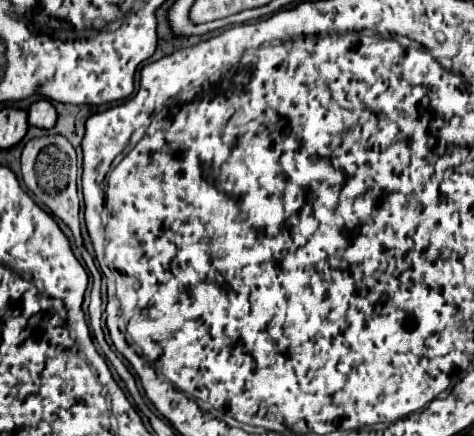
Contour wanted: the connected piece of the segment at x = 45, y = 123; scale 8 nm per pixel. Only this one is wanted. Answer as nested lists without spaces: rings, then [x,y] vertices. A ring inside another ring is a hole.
[[[39,99],[39,101],[31,103],[27,113],[29,113],[29,125],[37,125],[43,129],[51,129],[55,125],[55,119],[57,119],[53,103],[47,99]]]

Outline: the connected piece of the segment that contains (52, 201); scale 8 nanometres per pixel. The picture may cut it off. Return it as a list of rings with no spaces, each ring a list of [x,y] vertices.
[[[55,133],[55,135],[43,135],[43,137],[33,137],[25,143],[23,147],[23,153],[21,153],[21,175],[23,175],[23,183],[27,185],[27,189],[39,199],[43,201],[71,231],[73,231],[73,237],[75,237],[75,245],[79,249],[79,253],[83,255],[87,268],[90,271],[93,279],[93,287],[91,291],[91,301],[88,307],[89,313],[89,325],[93,331],[93,336],[97,339],[103,355],[111,361],[111,365],[115,367],[115,371],[119,373],[119,377],[123,379],[127,391],[131,393],[135,405],[147,413],[145,409],[145,399],[141,397],[137,385],[135,385],[135,377],[131,375],[131,371],[127,369],[127,365],[119,359],[119,355],[109,347],[107,341],[105,341],[105,335],[101,327],[101,316],[103,313],[102,298],[101,298],[101,283],[102,274],[99,269],[93,263],[93,257],[87,253],[87,249],[83,247],[83,237],[79,233],[79,197],[77,197],[77,155],[75,155],[75,149],[73,145],[69,143],[69,139],[65,139],[65,135],[61,133]]]

